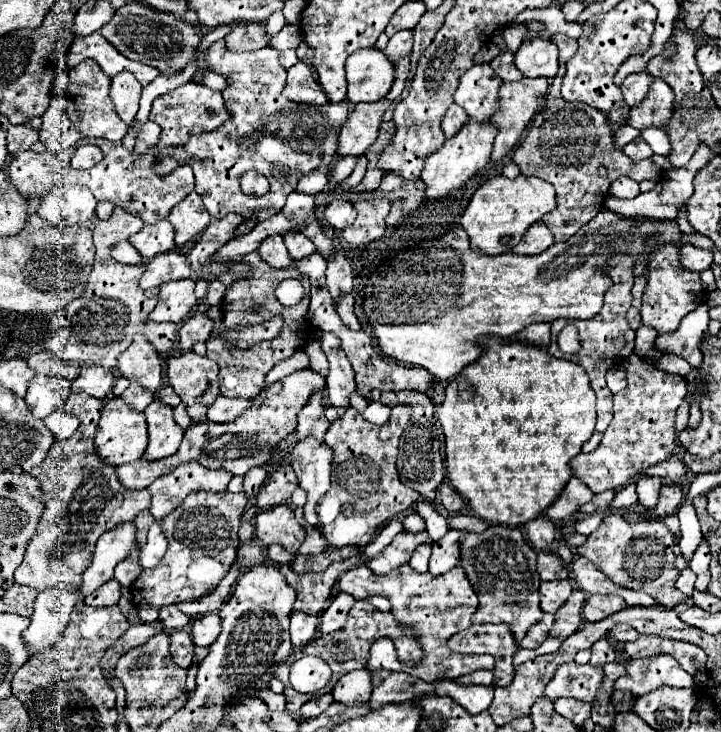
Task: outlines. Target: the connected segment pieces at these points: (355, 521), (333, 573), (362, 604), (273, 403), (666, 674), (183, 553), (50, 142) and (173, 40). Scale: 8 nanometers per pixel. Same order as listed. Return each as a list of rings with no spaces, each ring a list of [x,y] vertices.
[[[400,403],[392,407],[388,423],[374,425],[356,409],[348,407],[344,417],[334,421],[326,431],[326,443],[334,449],[332,487],[318,501],[316,513],[320,519],[320,531],[332,547],[366,547],[386,521],[402,515],[420,501],[420,493],[406,487],[396,471],[398,441],[410,417],[412,409]]]
[[[334,563],[322,573],[304,573],[296,575],[294,571],[282,571],[286,581],[296,589],[298,599],[294,603],[294,611],[302,611],[308,615],[320,615],[328,603],[332,587],[336,585],[340,573],[346,569],[352,569],[352,565],[346,563]]]
[[[356,601],[356,605],[352,607],[352,611],[350,611],[350,615],[348,615],[348,623],[346,623],[344,629],[340,629],[340,631],[336,631],[336,633],[328,635],[328,637],[322,637],[322,639],[318,639],[318,641],[312,641],[312,643],[308,643],[308,645],[306,645],[304,649],[300,649],[300,651],[294,651],[288,661],[284,661],[284,663],[280,663],[280,665],[274,667],[274,677],[282,679],[282,681],[286,683],[286,687],[288,687],[288,669],[290,669],[290,665],[294,663],[294,659],[300,659],[302,655],[318,655],[318,657],[322,657],[322,659],[330,665],[330,669],[332,669],[332,679],[330,679],[330,683],[322,689],[322,695],[324,695],[324,693],[330,693],[330,691],[334,689],[336,681],[338,681],[344,673],[350,673],[350,671],[356,671],[356,669],[366,669],[368,657],[370,657],[368,651],[370,651],[370,645],[372,645],[376,639],[396,635],[396,633],[400,631],[400,627],[402,627],[402,625],[392,617],[392,613],[380,613],[380,611],[374,609],[368,601]]]
[[[310,368],[295,372],[264,389],[252,405],[236,417],[232,423],[196,423],[190,425],[184,433],[182,445],[176,455],[160,461],[144,461],[138,459],[128,465],[116,467],[116,475],[126,489],[146,489],[160,475],[172,473],[180,463],[188,463],[192,459],[202,459],[202,465],[208,469],[228,469],[234,475],[246,475],[252,467],[266,467],[276,457],[276,447],[296,429],[298,411],[306,405],[310,395],[326,385],[325,378]]]
[[[652,655],[644,659],[628,659],[628,673],[614,683],[614,689],[640,697],[664,685],[692,687],[694,679],[684,669],[680,669],[674,657]]]
[[[190,493],[176,511],[160,521],[164,537],[168,539],[168,551],[160,565],[144,569],[132,583],[132,603],[138,609],[160,609],[164,605],[198,599],[216,589],[236,559],[238,527],[246,507],[248,497],[244,493]]]
[[[52,96],[48,111],[42,115],[40,127],[40,141],[48,145],[48,151],[62,151],[80,139],[80,133],[68,119],[66,111],[66,97]]]
[[[130,1],[116,9],[112,21],[104,25],[102,35],[128,59],[140,61],[144,65],[156,67],[162,75],[178,75],[192,61],[198,45],[202,43],[202,29],[182,19],[176,19],[172,13],[156,11],[144,3]]]

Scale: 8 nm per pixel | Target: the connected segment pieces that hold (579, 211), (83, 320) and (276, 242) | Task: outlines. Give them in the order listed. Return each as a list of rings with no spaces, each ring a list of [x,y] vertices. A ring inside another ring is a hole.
[[[552,35],[552,41],[560,49],[560,71],[550,85],[550,93],[546,97],[546,105],[536,113],[530,123],[528,133],[524,135],[520,147],[514,149],[512,161],[520,167],[522,175],[536,175],[556,189],[556,209],[544,215],[544,223],[554,231],[556,241],[568,241],[574,233],[578,233],[602,207],[608,197],[608,189],[612,181],[618,177],[630,177],[634,181],[660,181],[662,169],[654,165],[652,159],[632,161],[620,149],[614,149],[614,135],[610,131],[610,123],[604,119],[604,113],[592,109],[584,103],[566,103],[560,95],[562,77],[566,73],[566,61],[578,49],[578,43],[566,35]],[[604,165],[608,169],[606,177],[598,175],[598,167]]]
[[[116,207],[114,213],[110,215],[110,219],[106,221],[100,221],[94,229],[94,245],[96,245],[96,263],[94,263],[94,269],[88,277],[88,285],[84,289],[84,293],[72,301],[64,311],[60,311],[56,315],[56,319],[52,321],[52,325],[56,327],[52,339],[46,343],[46,351],[58,355],[64,363],[76,363],[76,365],[84,365],[84,363],[90,363],[90,365],[100,365],[100,367],[108,367],[108,369],[116,369],[118,365],[118,355],[128,349],[128,345],[132,343],[132,337],[136,333],[142,333],[146,335],[152,345],[156,347],[158,353],[168,353],[176,341],[176,325],[170,323],[170,325],[146,325],[148,323],[148,315],[152,313],[152,309],[156,307],[156,301],[158,301],[158,287],[154,289],[140,289],[138,281],[144,273],[144,265],[122,265],[118,261],[114,261],[110,257],[110,245],[106,243],[106,229],[140,229],[142,227],[142,219],[124,211],[122,207]]]
[[[280,235],[264,239],[260,249],[258,249],[258,253],[272,269],[286,269],[286,267],[292,265],[292,259],[290,259]]]

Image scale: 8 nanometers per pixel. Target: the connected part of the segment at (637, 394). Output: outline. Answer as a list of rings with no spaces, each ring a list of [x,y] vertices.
[[[630,355],[622,361],[622,369],[628,375],[624,391],[614,395],[614,419],[602,435],[600,445],[592,453],[578,453],[570,461],[574,477],[578,477],[592,493],[606,489],[618,491],[632,479],[636,479],[646,467],[666,461],[676,447],[676,409],[682,405],[688,389],[686,377],[670,375],[654,367],[654,363],[642,361],[638,355]]]

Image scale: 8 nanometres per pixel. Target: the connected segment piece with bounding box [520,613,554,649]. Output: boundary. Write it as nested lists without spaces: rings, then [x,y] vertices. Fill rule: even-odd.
[[[546,613],[544,619],[542,619],[540,623],[536,623],[536,625],[526,633],[526,637],[522,639],[520,645],[522,645],[524,649],[536,649],[540,643],[544,643],[544,641],[548,639],[548,631],[552,629],[552,625],[554,625],[554,615]]]

